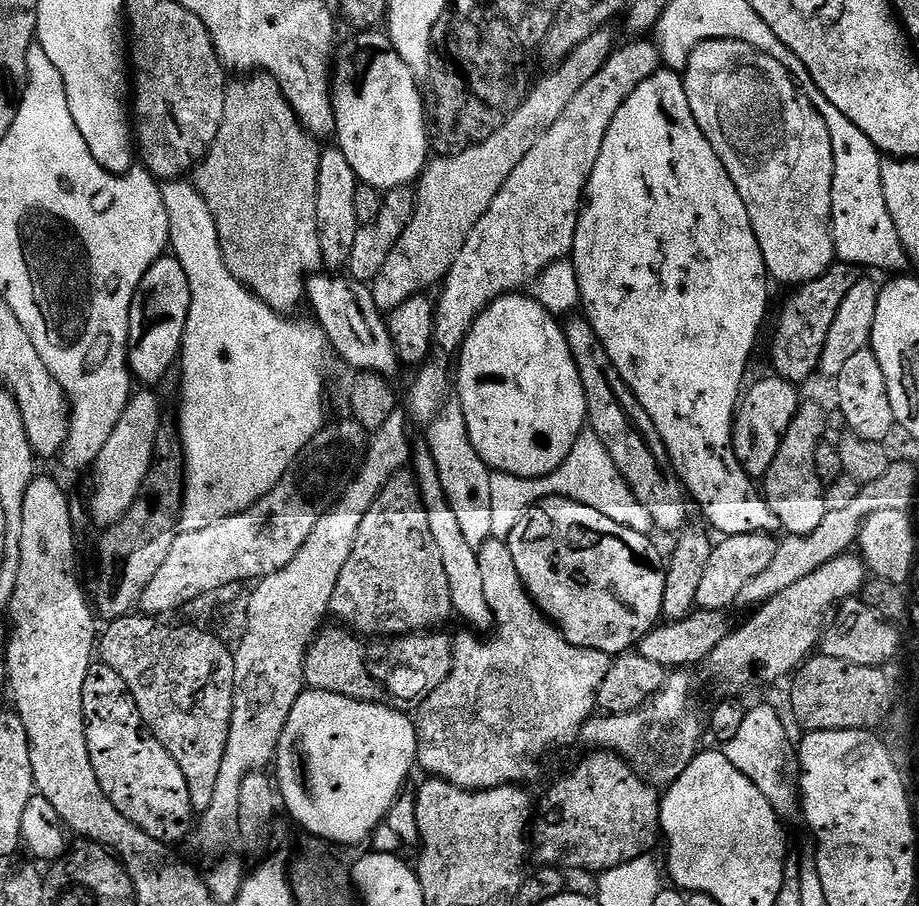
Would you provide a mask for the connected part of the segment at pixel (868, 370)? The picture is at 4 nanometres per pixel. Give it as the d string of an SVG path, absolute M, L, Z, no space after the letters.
M871 347L862 348L856 354L850 354L842 365L842 370L834 377L837 388L839 415L844 415L848 423L847 431L853 436L861 436L867 440L887 441L892 428L897 427L894 410L890 406L890 394L886 390L886 374L882 374L882 366L872 352Z

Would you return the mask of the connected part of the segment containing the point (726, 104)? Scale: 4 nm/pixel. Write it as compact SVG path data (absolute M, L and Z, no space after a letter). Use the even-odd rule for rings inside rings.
M702 41L689 53L682 79L694 122L698 122L702 134L706 134L706 142L714 146L714 154L718 154L722 166L726 166L726 174L730 174L738 194L742 194L769 277L792 284L788 286L799 286L818 278L837 259L832 241L834 150L822 114L818 114L792 73L746 42Z

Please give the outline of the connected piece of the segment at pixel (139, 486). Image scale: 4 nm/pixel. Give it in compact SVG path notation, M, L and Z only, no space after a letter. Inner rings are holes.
M133 391L128 405L122 410L106 444L91 461L92 464L92 520L111 526L120 521L132 503L144 492L144 480L152 469L156 455L156 439L162 423L160 400L155 391Z

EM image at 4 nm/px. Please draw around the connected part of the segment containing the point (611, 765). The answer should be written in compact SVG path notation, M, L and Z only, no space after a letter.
M592 750L589 753L573 766L572 772L566 773L557 784L550 785L544 801L541 804L539 801L538 811L530 824L530 848L534 856L536 852L541 865L561 870L585 868L588 872L599 874L651 853L652 843L656 836L658 840L661 835L661 793L641 780L631 764L616 753L607 750Z

